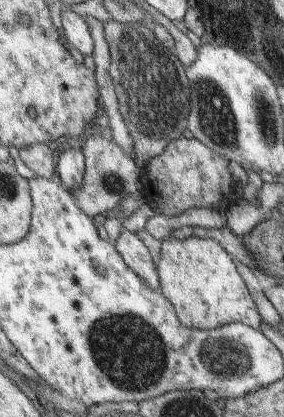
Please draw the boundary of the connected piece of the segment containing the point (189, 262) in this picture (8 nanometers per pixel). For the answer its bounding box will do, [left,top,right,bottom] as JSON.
[157,236,258,329]

